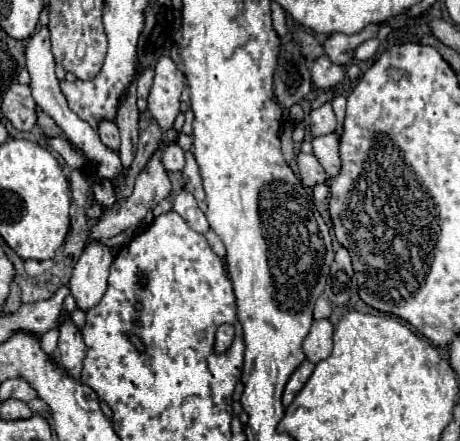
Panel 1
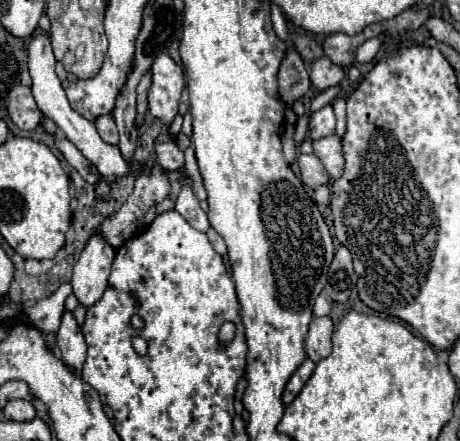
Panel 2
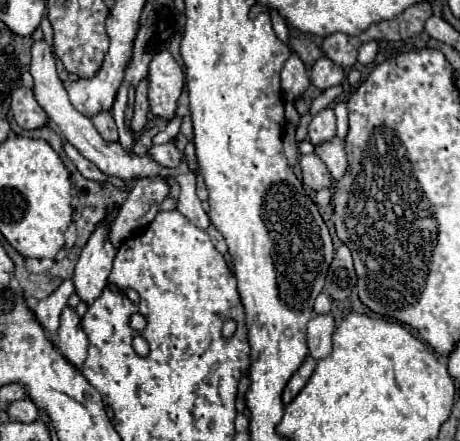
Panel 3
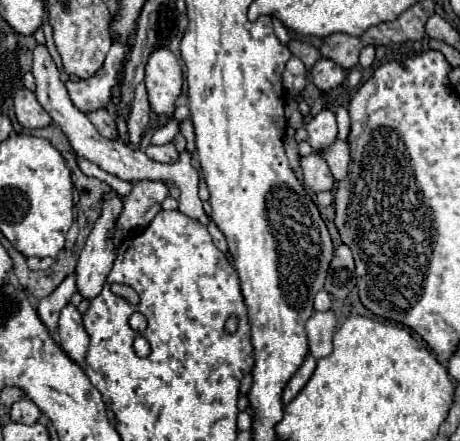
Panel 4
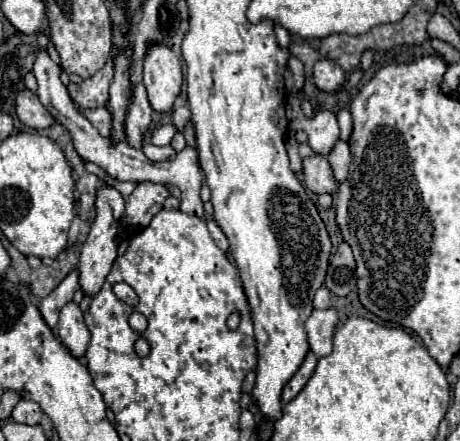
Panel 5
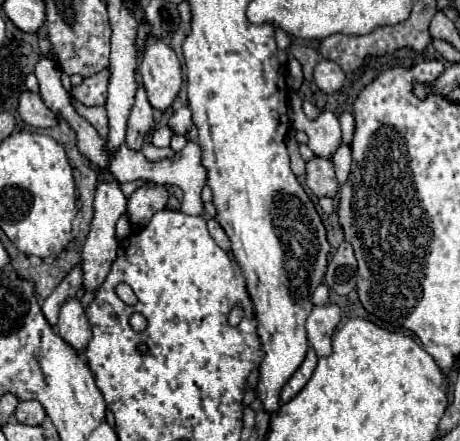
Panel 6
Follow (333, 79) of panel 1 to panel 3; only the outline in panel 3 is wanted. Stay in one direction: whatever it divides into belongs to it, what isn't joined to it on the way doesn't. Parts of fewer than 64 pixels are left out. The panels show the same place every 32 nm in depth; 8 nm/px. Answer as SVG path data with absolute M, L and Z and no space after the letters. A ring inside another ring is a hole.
M320 58L316 60L316 64L310 68L310 78L312 84L320 90L326 90L330 86L338 86L344 80L344 68L340 68L338 64L334 64L328 58Z

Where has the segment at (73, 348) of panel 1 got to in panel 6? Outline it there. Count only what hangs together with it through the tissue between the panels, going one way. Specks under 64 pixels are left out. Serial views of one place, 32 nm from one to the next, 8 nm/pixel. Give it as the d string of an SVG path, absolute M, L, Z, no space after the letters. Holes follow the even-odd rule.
M70 298L68 302L62 304L56 328L58 328L58 334L78 352L82 352L86 348L88 340L92 338L86 310L78 298Z

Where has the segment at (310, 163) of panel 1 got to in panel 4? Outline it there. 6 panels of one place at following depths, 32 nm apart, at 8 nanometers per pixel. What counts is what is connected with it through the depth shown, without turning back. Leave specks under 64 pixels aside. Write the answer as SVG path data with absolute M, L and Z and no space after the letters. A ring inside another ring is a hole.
M314 152L310 156L304 156L302 158L302 172L304 172L304 186L310 188L312 192L324 192L324 190L334 190L336 186L336 180L326 164L326 160Z

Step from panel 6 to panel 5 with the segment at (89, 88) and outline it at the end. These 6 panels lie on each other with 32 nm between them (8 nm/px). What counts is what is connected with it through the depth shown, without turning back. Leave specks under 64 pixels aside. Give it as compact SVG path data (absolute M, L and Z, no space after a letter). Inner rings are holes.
M112 58L108 64L96 72L92 78L82 80L80 84L68 84L68 92L80 108L96 108L108 104L108 84L112 80Z

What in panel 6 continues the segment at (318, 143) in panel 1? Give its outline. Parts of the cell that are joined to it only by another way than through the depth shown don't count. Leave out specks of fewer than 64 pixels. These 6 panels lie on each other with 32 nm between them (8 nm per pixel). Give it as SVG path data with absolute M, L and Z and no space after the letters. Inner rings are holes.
M342 144L338 150L336 150L336 156L332 156L332 162L334 162L334 168L336 168L336 178L340 184L346 182L348 174L350 174L350 164L352 164L352 154L350 154L350 148L346 144Z

